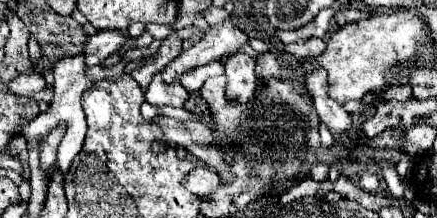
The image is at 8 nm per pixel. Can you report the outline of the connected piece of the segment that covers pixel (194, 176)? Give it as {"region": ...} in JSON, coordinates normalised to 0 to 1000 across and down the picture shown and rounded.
{"region":[[[460,761],[442,771],[442,780],[423,807],[423,826],[419,826],[419,853],[423,853],[432,881],[451,890],[451,899],[474,899],[474,881],[487,872],[497,844],[501,844],[497,798],[483,789],[483,780],[474,780],[474,771],[460,771]]]}

